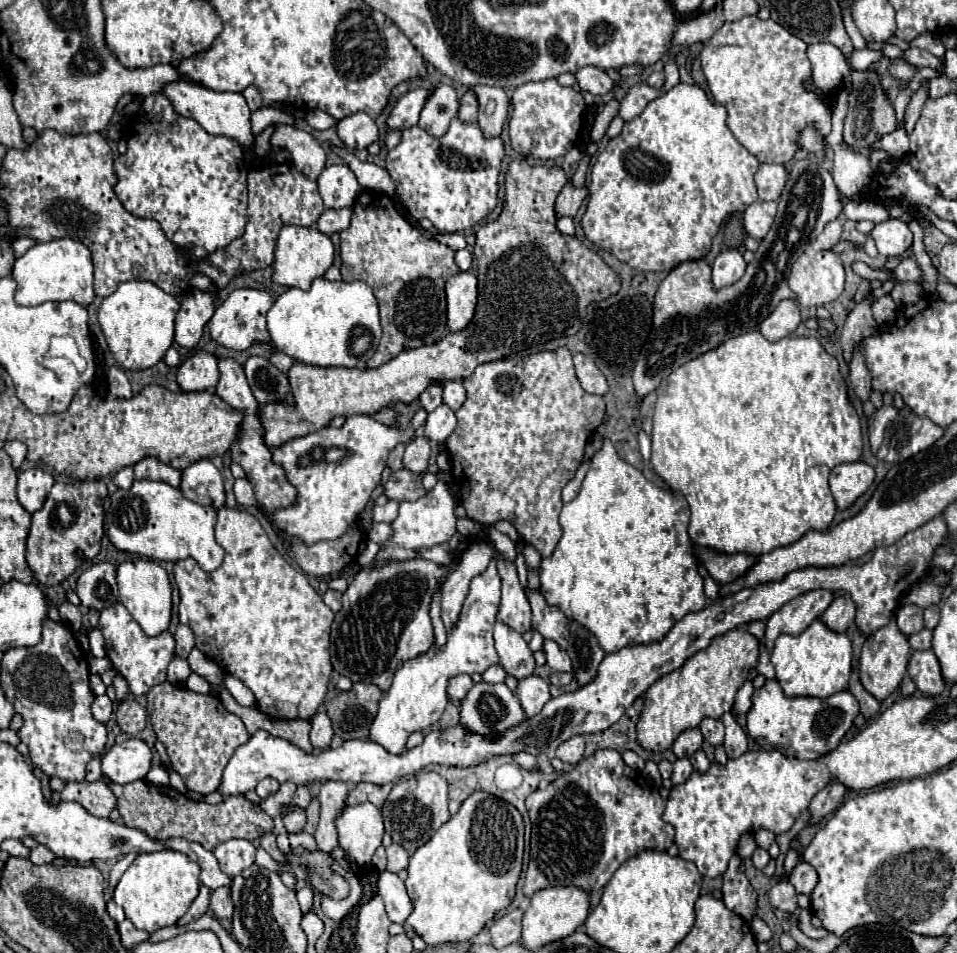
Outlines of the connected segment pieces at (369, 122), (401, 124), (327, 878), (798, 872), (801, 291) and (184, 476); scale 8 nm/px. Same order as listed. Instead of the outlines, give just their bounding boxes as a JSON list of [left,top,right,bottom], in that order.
[[337,112,379,150],[387,88,429,130],[297,852,349,900],[789,862,817,894],[789,250,845,306],[181,460,225,510]]

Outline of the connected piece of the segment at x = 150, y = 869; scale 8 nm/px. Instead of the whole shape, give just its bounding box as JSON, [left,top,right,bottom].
[113,850,199,932]

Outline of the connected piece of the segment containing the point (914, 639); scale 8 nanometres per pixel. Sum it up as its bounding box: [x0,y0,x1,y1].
[909,628,933,650]

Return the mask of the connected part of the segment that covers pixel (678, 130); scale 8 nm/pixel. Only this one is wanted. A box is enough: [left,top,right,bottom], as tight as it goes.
[581,82,761,272]

